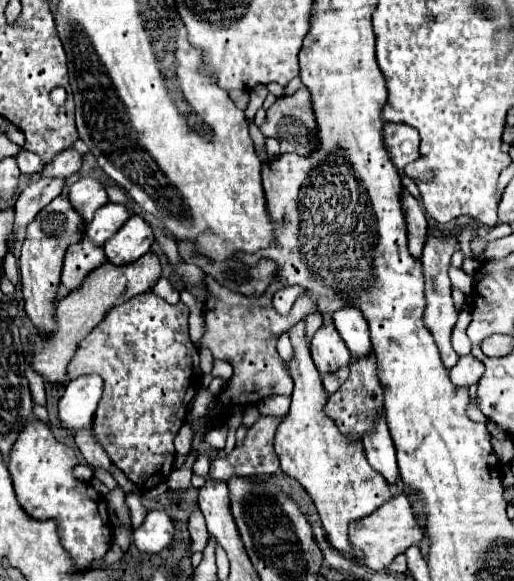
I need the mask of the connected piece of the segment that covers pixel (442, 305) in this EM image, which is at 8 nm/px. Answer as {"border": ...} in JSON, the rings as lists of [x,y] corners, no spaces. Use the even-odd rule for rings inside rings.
{"border":[[[429,236],[427,244],[425,244],[425,250],[423,250],[423,256],[421,256],[423,274],[425,274],[425,300],[427,300],[423,322],[425,322],[425,328],[435,338],[435,344],[439,346],[441,360],[443,360],[447,370],[451,370],[459,360],[459,356],[455,354],[455,350],[451,346],[451,332],[453,332],[453,328],[457,324],[457,310],[455,310],[455,304],[453,304],[453,298],[451,298],[451,282],[449,282],[449,276],[447,276],[449,260],[451,260],[451,254],[453,254],[455,246],[457,246],[455,238]]]}

